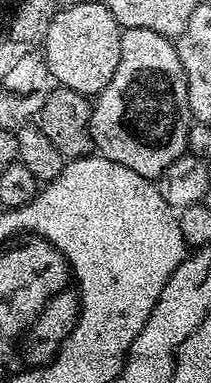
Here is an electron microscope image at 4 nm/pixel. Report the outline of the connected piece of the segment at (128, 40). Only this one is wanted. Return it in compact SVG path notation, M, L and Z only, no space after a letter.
M126 27L122 30L121 44L119 45L119 65L115 65L115 77L111 77L111 81L107 81L104 89L92 100L91 106L93 112L89 122L89 132L93 138L96 154L101 155L105 159L115 161L115 165L127 165L127 169L133 170L134 173L139 173L139 177L154 181L160 179L167 167L189 150L189 129L193 126L195 120L187 101L187 77L183 73L183 61L179 61L179 53L174 40L163 37L159 33L151 33L151 29L131 29Z

